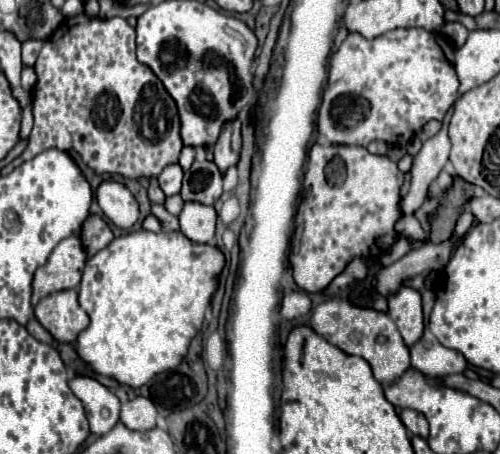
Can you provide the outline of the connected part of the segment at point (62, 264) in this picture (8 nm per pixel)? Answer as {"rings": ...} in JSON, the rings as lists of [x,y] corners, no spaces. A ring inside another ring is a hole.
{"rings":[[[78,232],[62,240],[50,254],[44,266],[40,266],[32,280],[32,306],[36,306],[44,296],[68,288],[78,288],[82,280],[82,270],[86,264],[86,254],[80,244]]]}

